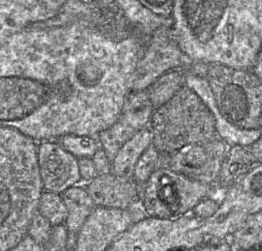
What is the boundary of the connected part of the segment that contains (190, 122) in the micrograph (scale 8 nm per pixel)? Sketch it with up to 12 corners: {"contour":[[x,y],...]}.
{"contour":[[186,86],[154,110],[152,145],[172,155],[216,137],[215,118]]}

